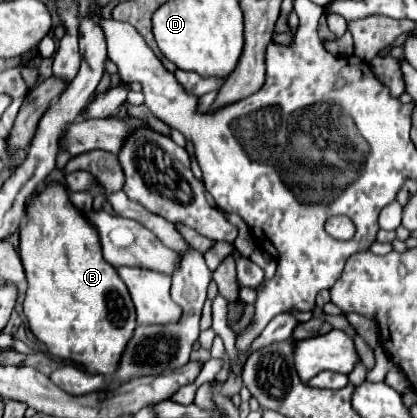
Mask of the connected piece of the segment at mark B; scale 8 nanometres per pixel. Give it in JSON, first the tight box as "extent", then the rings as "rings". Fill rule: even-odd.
{"extent":[19,182,135,372],"rings":[[[49,182],[41,192],[29,198],[27,206],[25,224],[19,230],[19,256],[29,284],[23,300],[29,328],[47,346],[49,354],[83,364],[89,372],[111,372],[135,328],[135,308],[127,286],[117,270],[103,258],[97,228],[75,204],[71,204],[65,184]]]}

